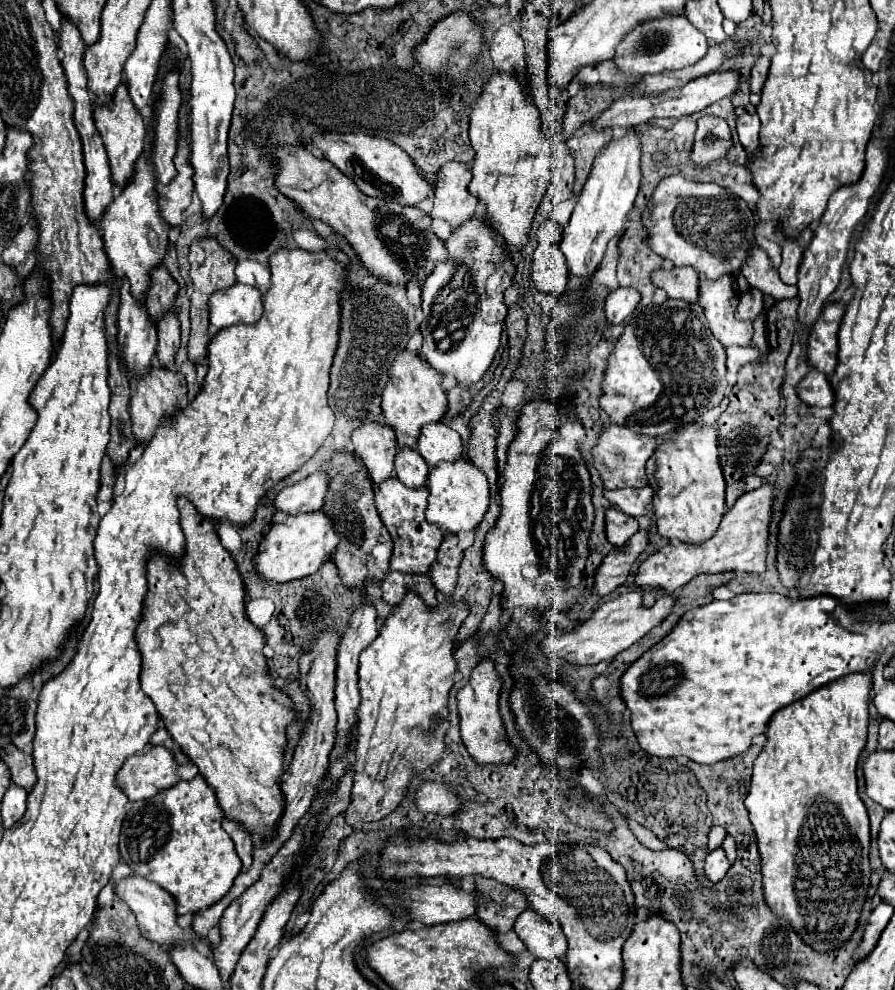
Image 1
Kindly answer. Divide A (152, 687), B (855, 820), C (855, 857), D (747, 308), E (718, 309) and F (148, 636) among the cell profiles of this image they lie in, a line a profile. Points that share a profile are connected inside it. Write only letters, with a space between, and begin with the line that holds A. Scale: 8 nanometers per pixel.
A F
B C
D
E

